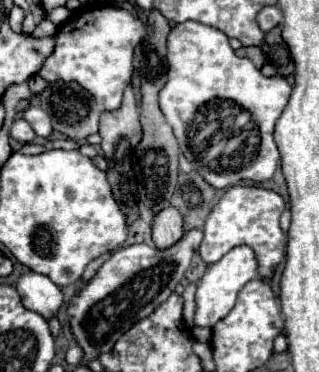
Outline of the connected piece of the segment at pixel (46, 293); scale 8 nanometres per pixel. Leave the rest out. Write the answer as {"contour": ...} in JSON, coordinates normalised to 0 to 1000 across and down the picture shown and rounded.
{"contour":[[[103,728],[66,739],[66,750],[53,755],[53,788],[66,793],[78,831],[122,841],[147,863],[179,847],[197,815],[191,777],[154,745]]]}

